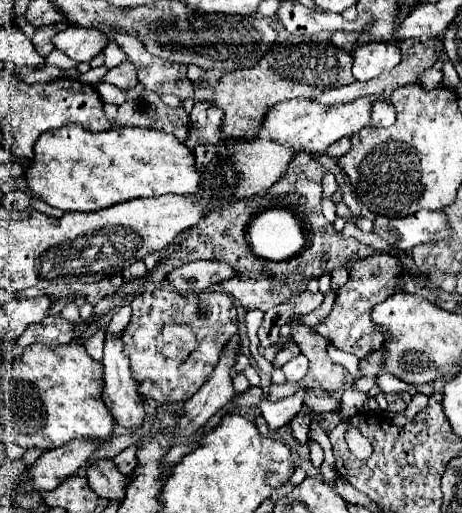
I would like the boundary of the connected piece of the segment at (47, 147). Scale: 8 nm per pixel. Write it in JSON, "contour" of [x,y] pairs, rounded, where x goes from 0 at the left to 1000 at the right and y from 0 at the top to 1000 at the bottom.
{"contour":[[[143,244],[100,255],[74,283],[74,310],[61,314],[52,349],[61,372],[95,396],[134,411],[216,411],[225,404],[299,388],[338,384],[355,376],[424,376],[437,345],[420,326],[420,298],[377,263],[320,248],[238,248],[234,255],[203,259],[177,244]]]}

